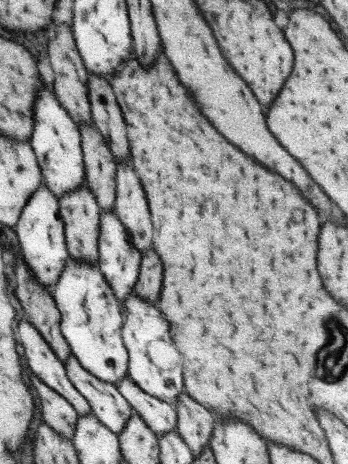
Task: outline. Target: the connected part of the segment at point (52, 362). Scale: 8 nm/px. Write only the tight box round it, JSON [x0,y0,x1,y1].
[17,322,92,416]

